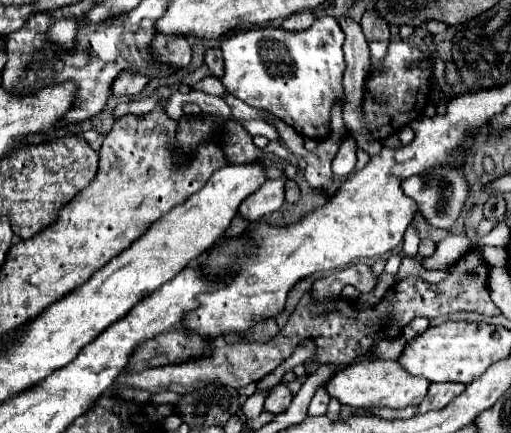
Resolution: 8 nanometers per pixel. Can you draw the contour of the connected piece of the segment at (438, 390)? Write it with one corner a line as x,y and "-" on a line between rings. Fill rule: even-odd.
431,383
423,403
419,405
419,413
439,411
449,401
453,401
457,395
461,395
463,391
465,391
465,385
461,385
461,383

